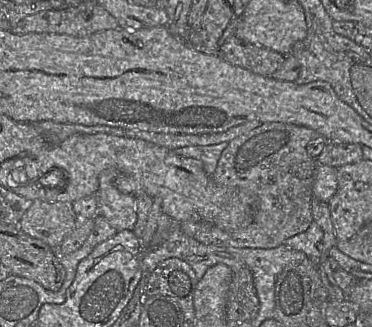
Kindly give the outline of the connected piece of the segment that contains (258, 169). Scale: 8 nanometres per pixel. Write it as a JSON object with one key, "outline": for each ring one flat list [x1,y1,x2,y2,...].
{"outline":[[270,122,228,142,218,160,213,181,221,186,247,190,257,197,257,211,252,223,240,230,223,230,203,221,180,222,181,231,200,243,231,248,272,249,308,229,313,221,312,187,316,160,306,152,311,141,322,139,304,126]]}

